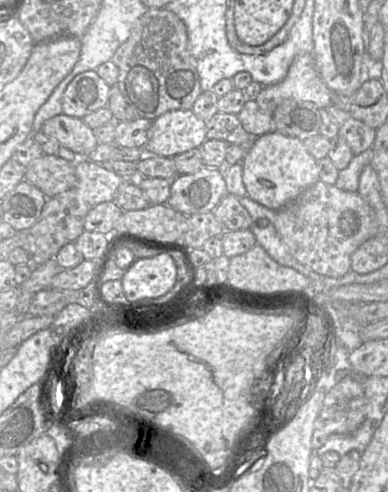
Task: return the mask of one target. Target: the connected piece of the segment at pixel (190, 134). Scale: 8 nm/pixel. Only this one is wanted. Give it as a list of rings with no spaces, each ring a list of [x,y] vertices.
[[[192,109],[166,112],[153,121],[146,155],[174,157],[205,141],[206,122],[195,115]]]

